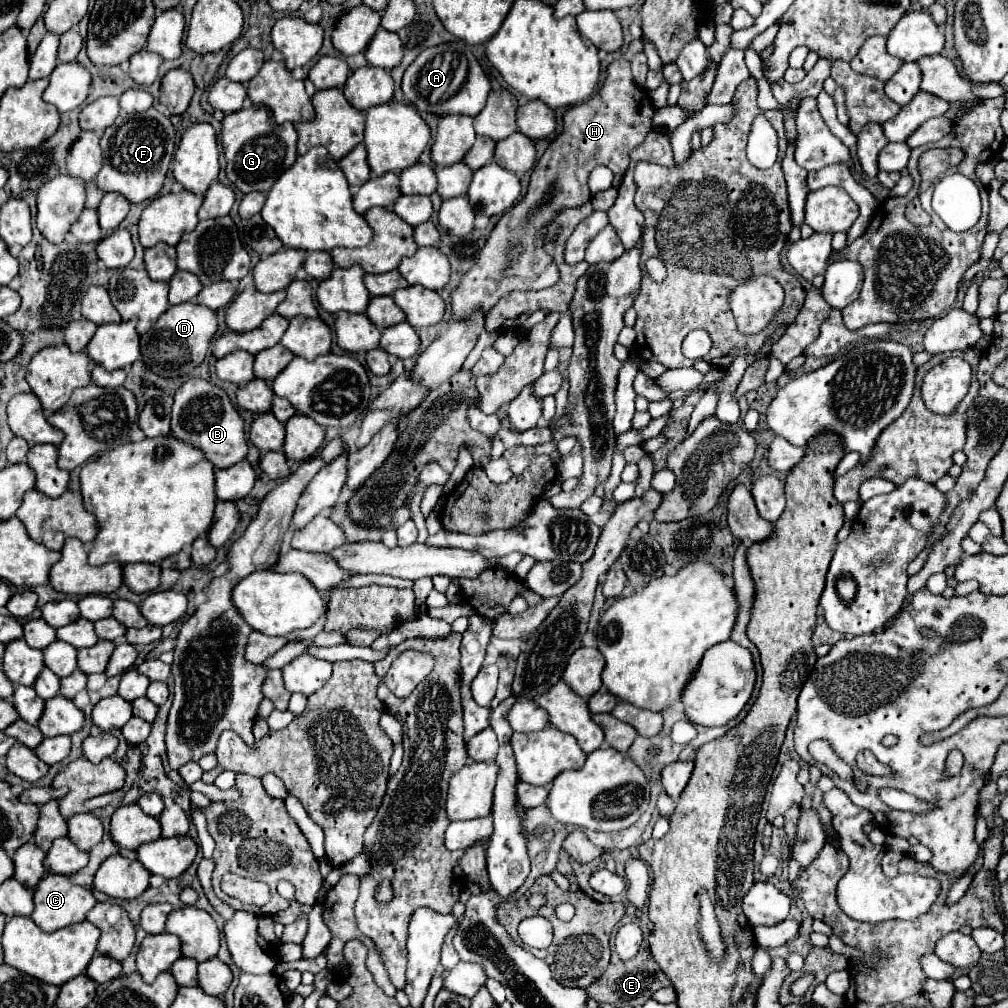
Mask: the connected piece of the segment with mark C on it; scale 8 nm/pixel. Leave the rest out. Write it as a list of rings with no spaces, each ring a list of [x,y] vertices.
[[[48,873],[34,889],[32,919],[42,931],[56,931],[86,919],[86,913],[96,905],[88,887],[74,885],[64,875]]]

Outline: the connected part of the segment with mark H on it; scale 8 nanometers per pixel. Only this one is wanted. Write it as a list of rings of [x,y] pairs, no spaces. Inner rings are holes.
[[[620,59],[608,65],[602,87],[588,101],[570,107],[564,113],[562,133],[550,143],[546,153],[536,163],[524,199],[500,217],[484,249],[480,251],[478,263],[460,279],[460,285],[450,293],[454,321],[464,321],[474,311],[488,313],[502,295],[514,289],[538,291],[552,287],[558,281],[556,263],[552,261],[552,257],[548,257],[548,253],[544,253],[544,247],[540,245],[540,233],[544,231],[544,225],[552,221],[556,209],[590,201],[588,175],[594,167],[606,165],[616,175],[626,173],[630,165],[630,151],[644,141],[644,137],[652,129],[654,115],[648,99],[642,99],[638,103],[634,97],[648,95],[634,83],[630,61]],[[514,243],[522,243],[524,253],[516,263],[508,267],[506,251]]]

